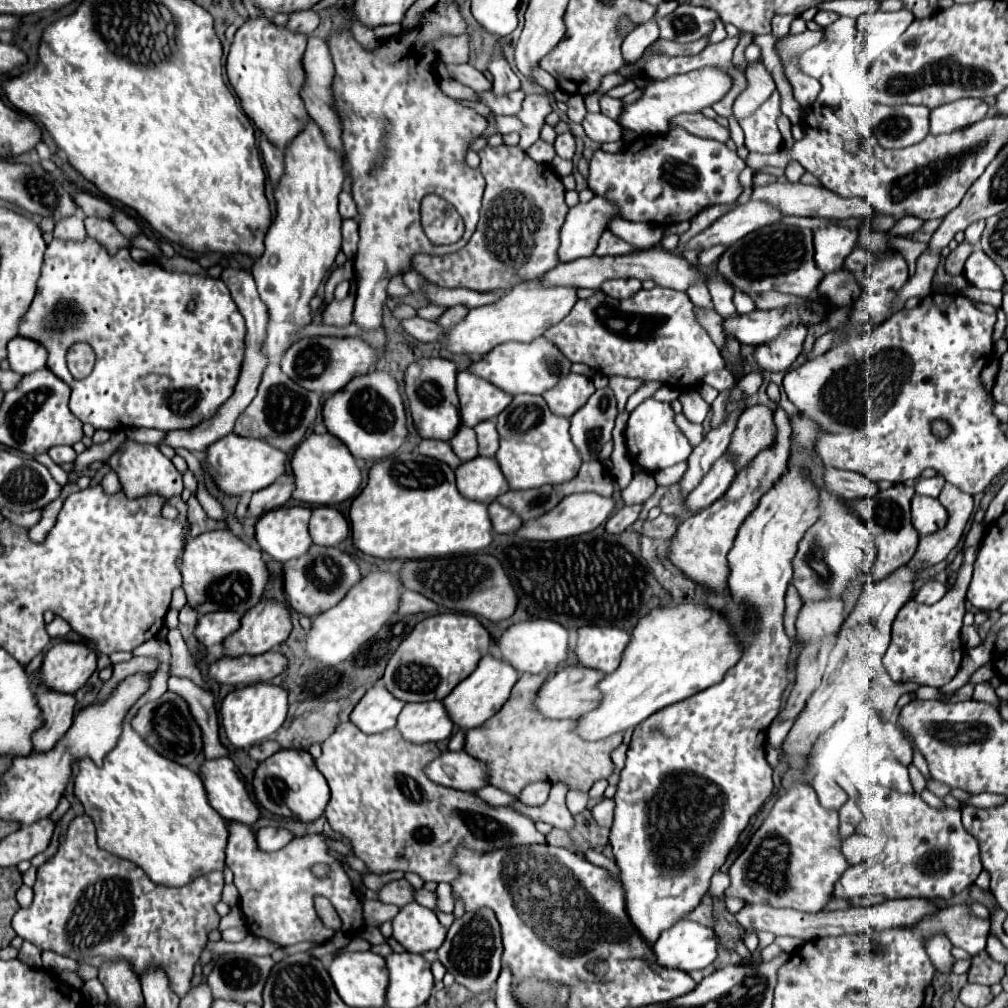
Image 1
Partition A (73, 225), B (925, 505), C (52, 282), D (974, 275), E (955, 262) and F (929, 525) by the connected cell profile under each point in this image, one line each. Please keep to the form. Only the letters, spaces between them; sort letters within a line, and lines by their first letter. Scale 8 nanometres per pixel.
A
B F
C
D
E

